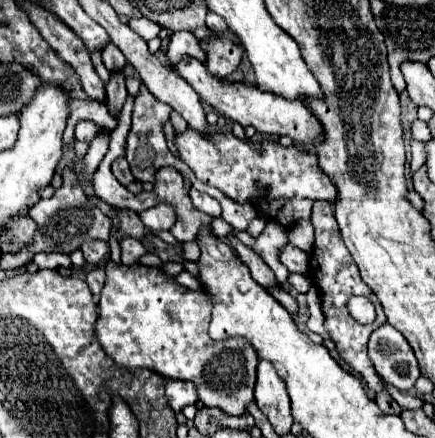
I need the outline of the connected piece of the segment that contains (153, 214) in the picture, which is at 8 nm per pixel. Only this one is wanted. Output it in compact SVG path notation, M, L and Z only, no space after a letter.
M158 204L154 208L148 208L144 212L140 212L140 218L144 222L144 226L148 226L154 234L158 234L160 230L170 230L174 224L174 212L168 204Z

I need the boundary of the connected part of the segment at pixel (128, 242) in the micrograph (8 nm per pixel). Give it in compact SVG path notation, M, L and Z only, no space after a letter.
M130 236L120 240L120 248L122 248L122 264L126 264L126 266L136 264L138 258L146 254L146 248L142 246L142 242L136 238L130 238Z

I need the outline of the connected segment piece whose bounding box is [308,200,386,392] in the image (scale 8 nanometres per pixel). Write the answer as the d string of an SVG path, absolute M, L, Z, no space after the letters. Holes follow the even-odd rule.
M314 202L312 206L312 226L314 226L314 236L316 236L316 242L314 242L314 250L310 254L310 270L308 270L308 276L316 282L318 286L318 292L320 292L320 300L322 300L322 312L324 312L324 328L326 332L330 334L330 338L334 340L340 356L356 370L362 374L362 378L366 380L366 384L374 390L374 392L380 392L384 390L380 378L376 376L376 370L370 362L370 358L366 356L366 342L370 338L370 334L386 324L386 316L382 312L382 306L378 302L378 298L374 296L374 292L360 280L360 272L358 272L358 266L352 258L352 254L348 252L346 244L340 242L340 230L338 230L338 222L334 218L334 208L330 202ZM352 296L366 296L374 306L376 306L376 320L372 324L358 324L350 312L348 312L348 300Z

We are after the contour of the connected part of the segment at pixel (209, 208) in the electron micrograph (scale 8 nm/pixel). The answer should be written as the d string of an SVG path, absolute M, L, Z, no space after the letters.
M192 188L192 190L190 190L190 198L192 198L194 206L196 206L198 210L206 212L208 216L220 216L220 204L218 204L218 200L214 200L212 196L202 194L202 192L198 192L198 190Z

